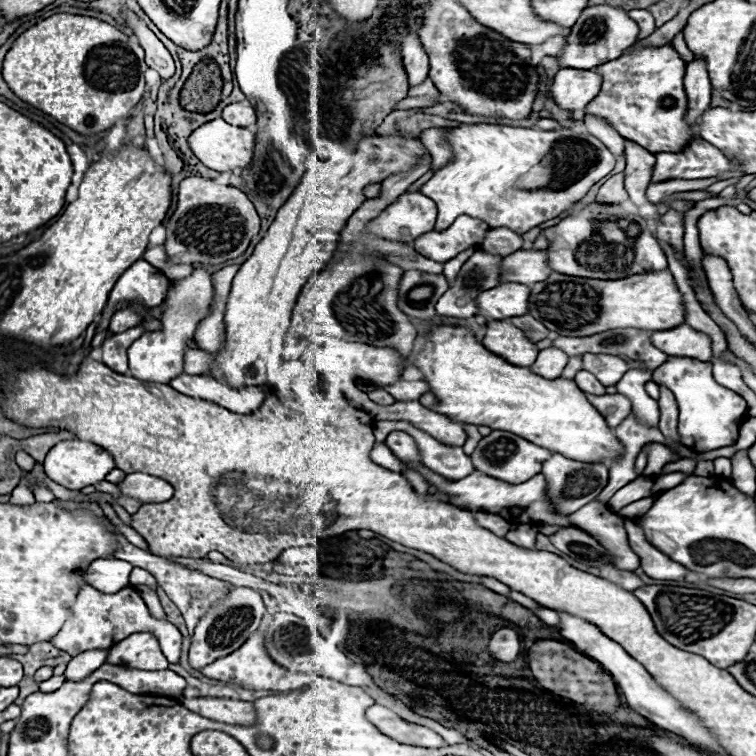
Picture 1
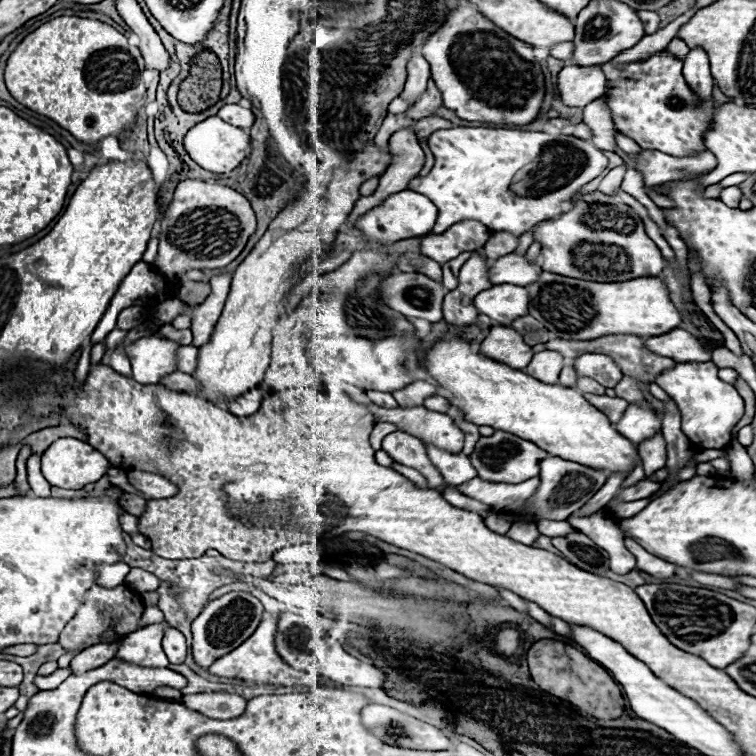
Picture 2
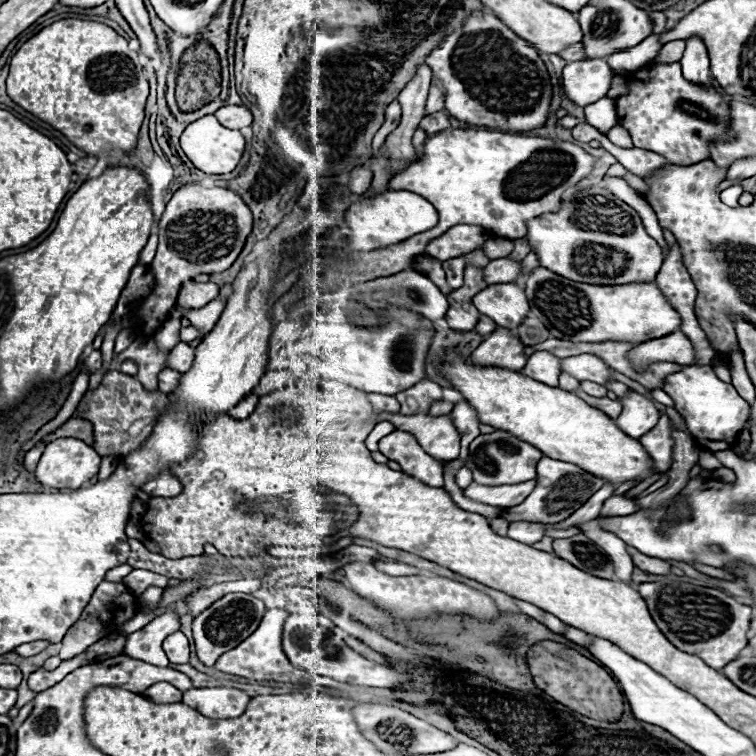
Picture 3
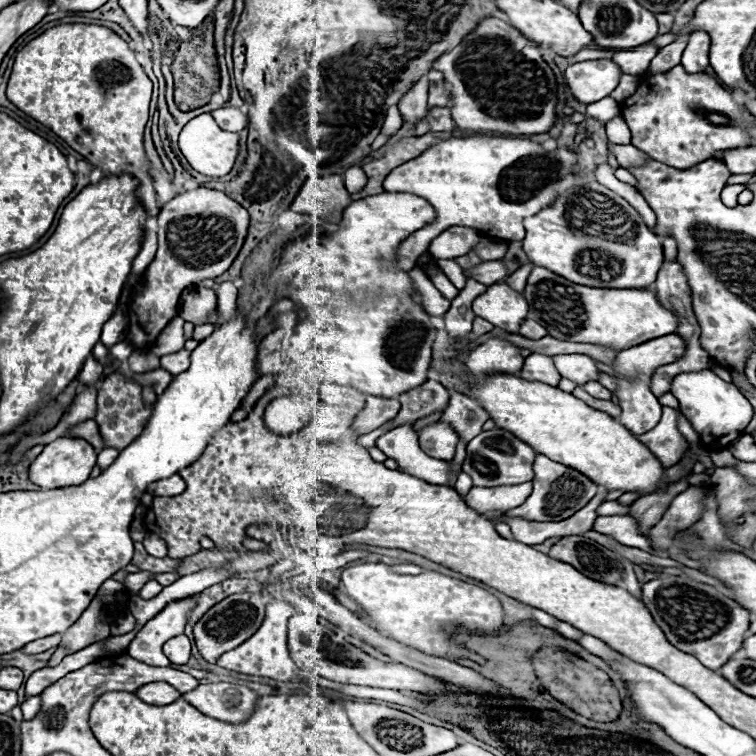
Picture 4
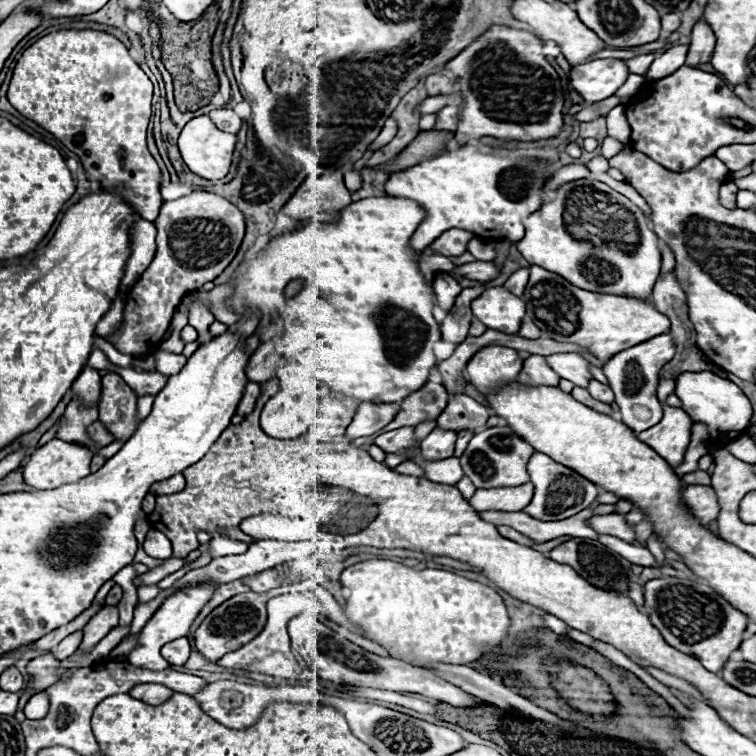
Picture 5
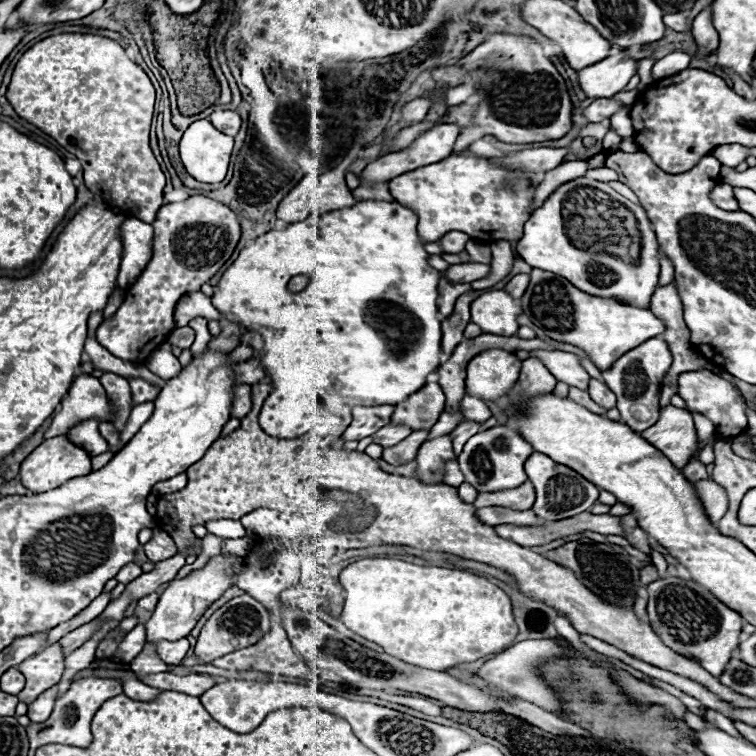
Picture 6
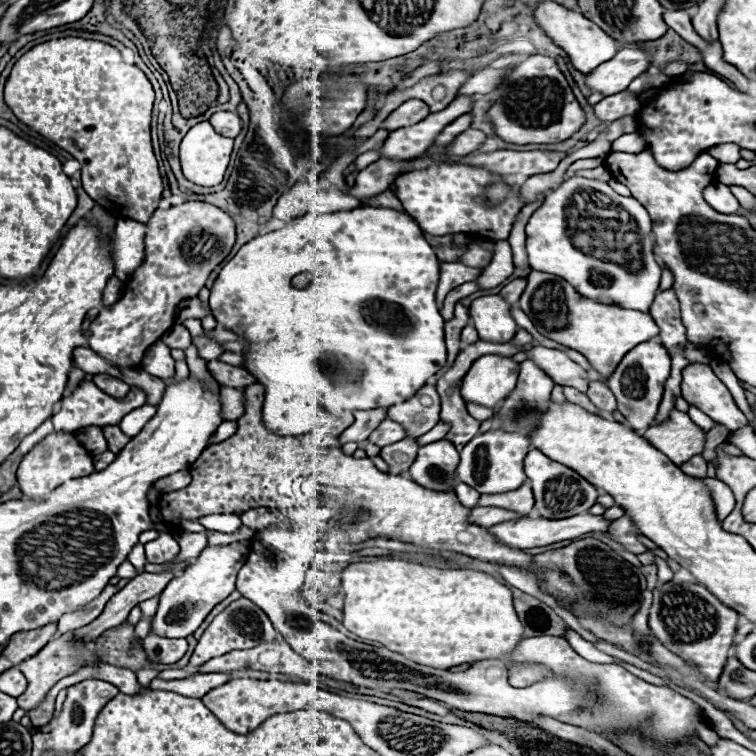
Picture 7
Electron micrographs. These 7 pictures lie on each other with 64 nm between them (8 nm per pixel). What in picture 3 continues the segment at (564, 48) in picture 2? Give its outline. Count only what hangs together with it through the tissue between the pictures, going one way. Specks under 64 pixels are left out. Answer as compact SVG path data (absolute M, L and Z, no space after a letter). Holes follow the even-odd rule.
M581 43L569 46L562 52L558 53L558 56L566 60L567 62L576 62L585 59L585 53Z

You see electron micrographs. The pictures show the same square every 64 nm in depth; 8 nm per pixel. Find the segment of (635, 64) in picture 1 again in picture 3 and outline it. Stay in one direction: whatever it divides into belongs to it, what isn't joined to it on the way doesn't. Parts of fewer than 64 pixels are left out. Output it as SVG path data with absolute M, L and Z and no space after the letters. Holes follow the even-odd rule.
M678 62L672 64L648 64L636 72L630 74L630 92L626 96L616 98L616 112L618 122L630 132L632 142L636 148L652 150L664 158L668 158L670 164L676 166L688 166L696 164L700 160L710 158L710 146L714 142L730 142L734 140L730 136L730 102L724 100L720 92L712 84L692 84L682 76L682 68Z

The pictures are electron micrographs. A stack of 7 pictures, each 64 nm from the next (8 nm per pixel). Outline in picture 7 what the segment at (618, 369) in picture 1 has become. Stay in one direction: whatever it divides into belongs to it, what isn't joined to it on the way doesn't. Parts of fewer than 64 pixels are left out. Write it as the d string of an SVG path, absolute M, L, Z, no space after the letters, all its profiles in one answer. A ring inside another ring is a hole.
M534 346L526 352L528 358L536 362L554 380L554 384L570 386L582 392L588 390L588 372L580 364L572 362L564 352L546 346Z

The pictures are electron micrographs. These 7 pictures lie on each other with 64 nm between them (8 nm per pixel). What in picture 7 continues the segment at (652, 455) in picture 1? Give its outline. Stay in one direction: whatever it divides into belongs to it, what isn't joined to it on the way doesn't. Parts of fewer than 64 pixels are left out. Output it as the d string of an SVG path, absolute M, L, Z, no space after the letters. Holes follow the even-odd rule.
M672 410L666 422L648 428L644 438L678 466L692 454L702 454L706 448L706 432L680 410Z

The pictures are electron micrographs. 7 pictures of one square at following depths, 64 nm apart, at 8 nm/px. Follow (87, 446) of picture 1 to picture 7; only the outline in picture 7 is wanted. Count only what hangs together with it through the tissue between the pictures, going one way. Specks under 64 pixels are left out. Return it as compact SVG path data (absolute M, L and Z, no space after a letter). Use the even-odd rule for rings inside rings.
M52 432L22 458L16 478L22 494L30 500L44 500L56 486L72 478L82 478L94 472L92 454L76 440L72 432Z

